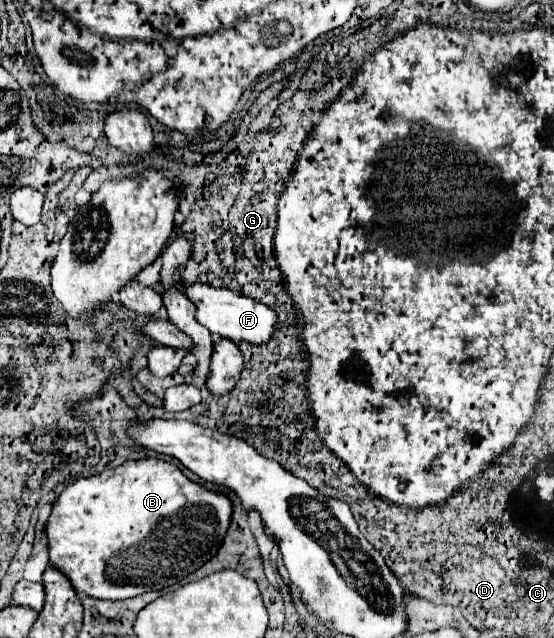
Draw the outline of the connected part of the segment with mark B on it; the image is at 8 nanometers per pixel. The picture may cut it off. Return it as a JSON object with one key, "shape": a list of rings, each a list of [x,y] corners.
{"shape":[[[153,457],[129,461],[99,475],[77,479],[57,497],[45,527],[49,563],[71,581],[79,597],[131,599],[147,591],[173,587],[207,563],[221,545],[229,515],[231,501],[225,495],[189,481],[173,463]]]}

